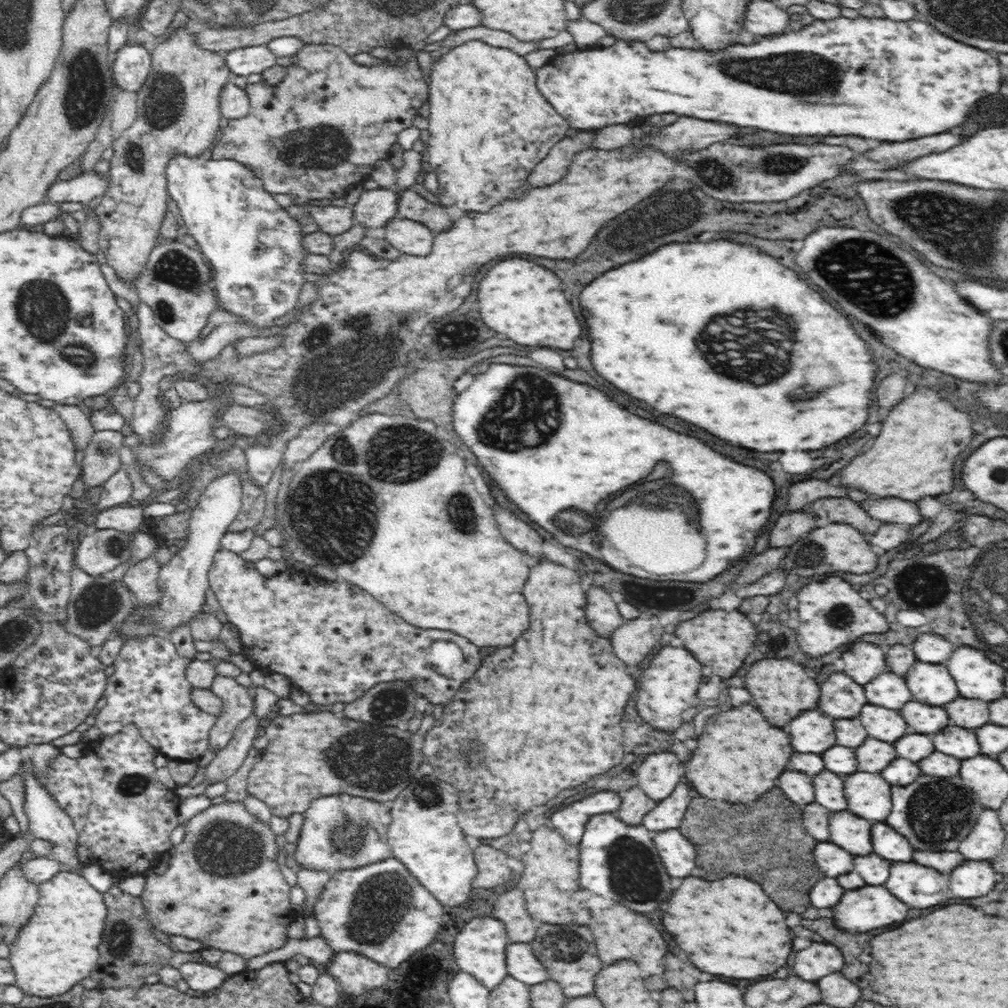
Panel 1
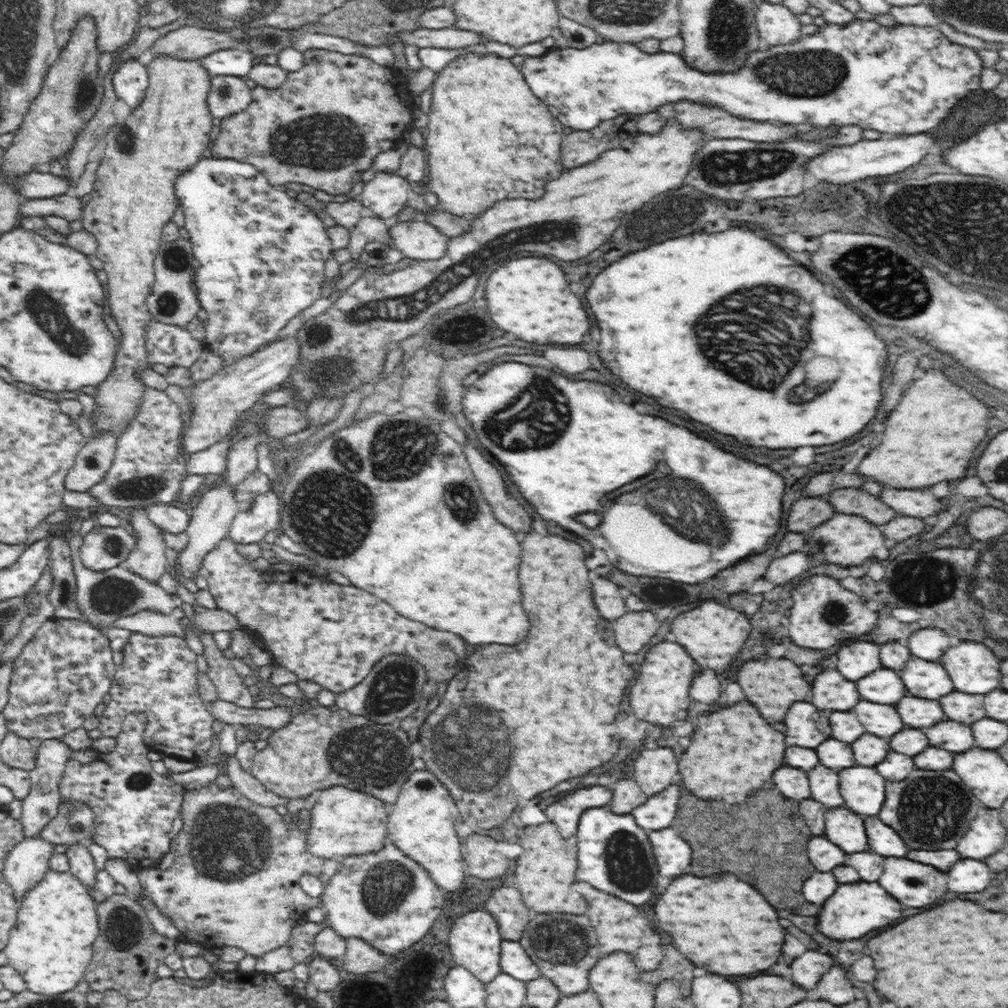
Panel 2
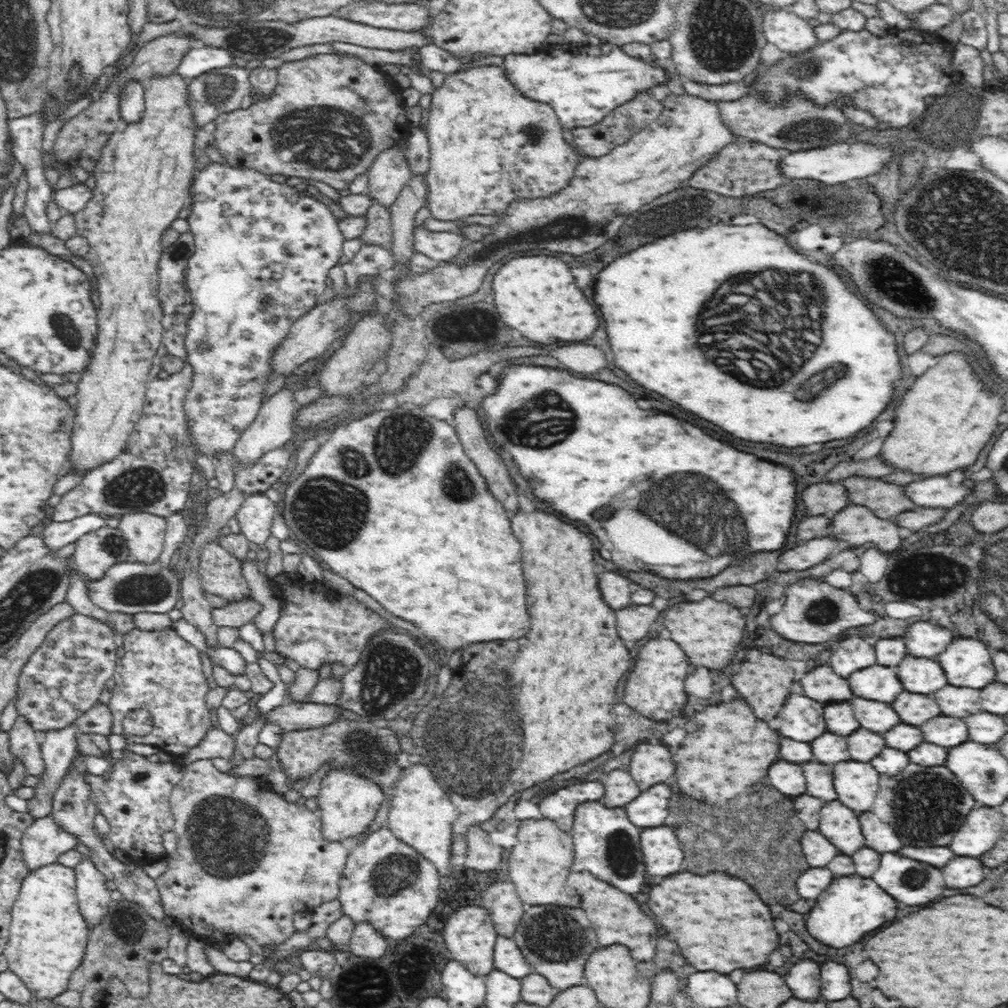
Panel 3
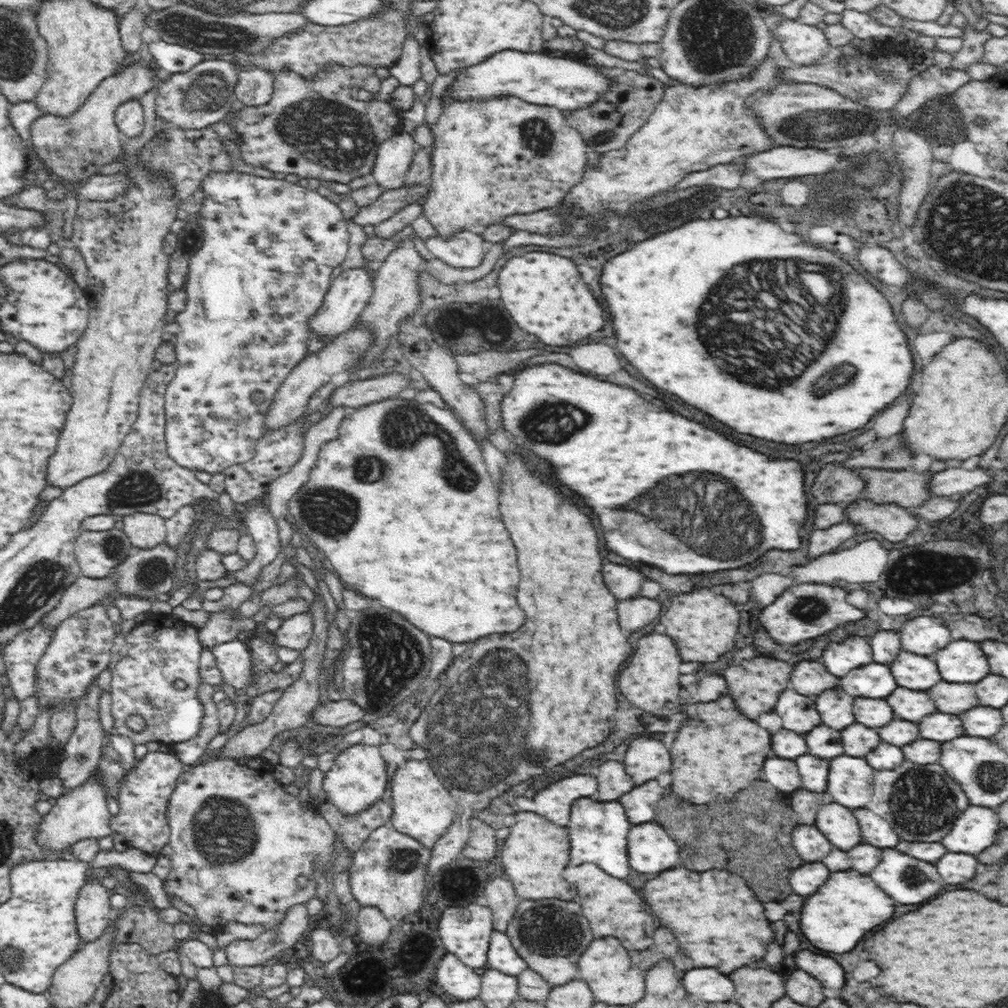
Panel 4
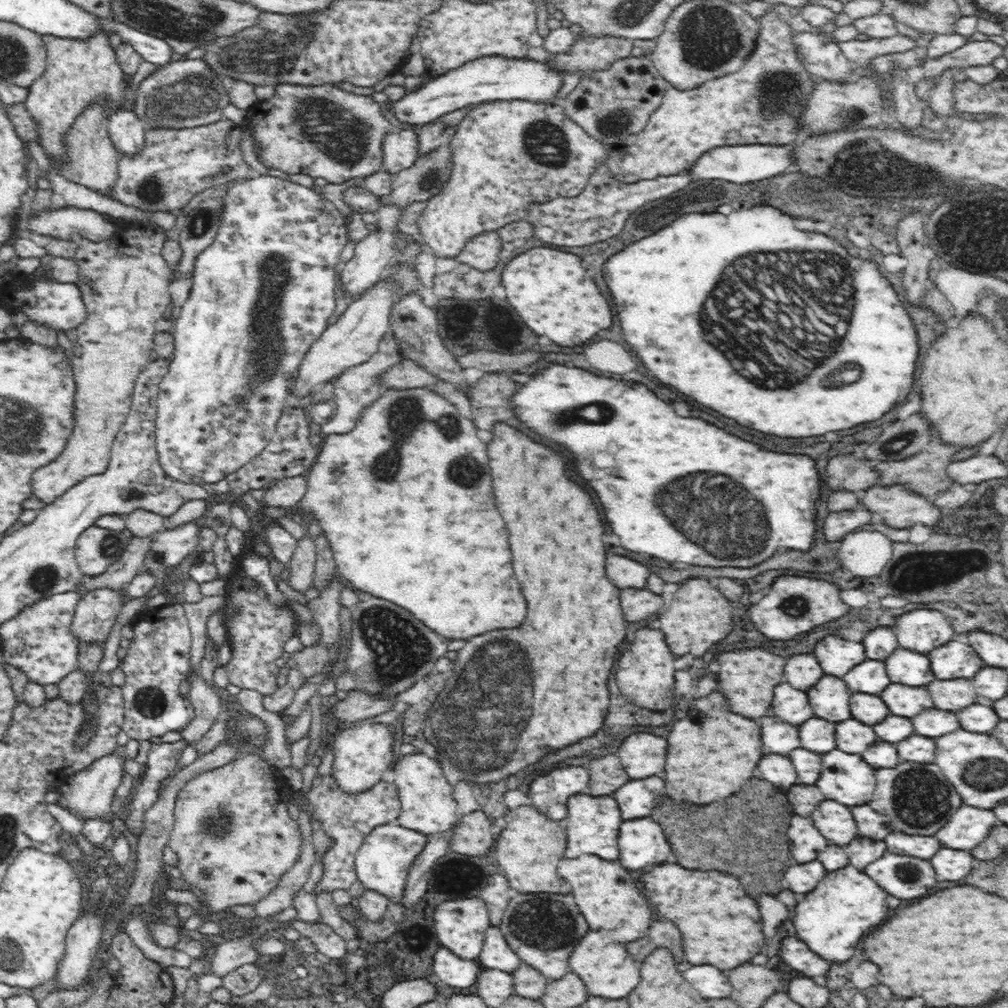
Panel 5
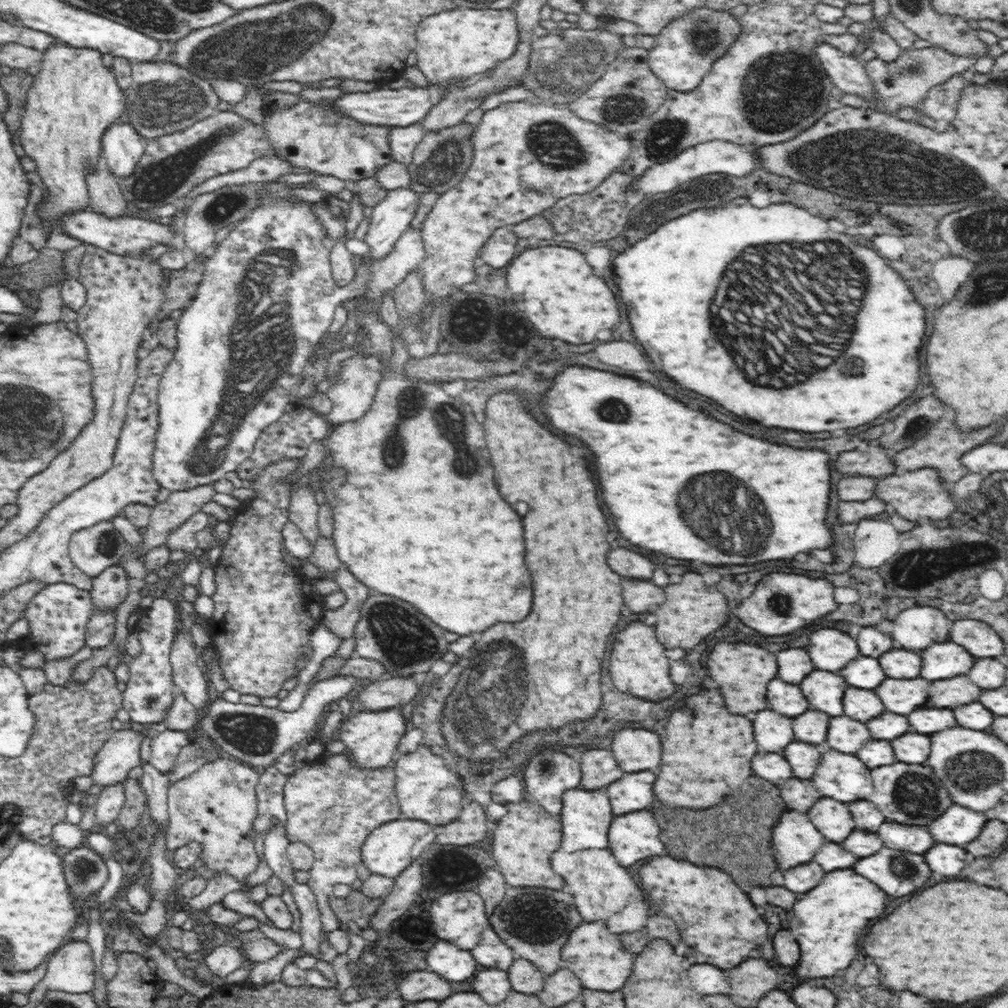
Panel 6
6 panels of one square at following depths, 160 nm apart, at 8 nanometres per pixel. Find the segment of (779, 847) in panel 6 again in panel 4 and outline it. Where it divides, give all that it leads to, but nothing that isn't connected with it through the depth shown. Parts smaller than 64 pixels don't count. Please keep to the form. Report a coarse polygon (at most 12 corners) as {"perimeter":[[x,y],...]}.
{"perimeter":[[797,823],[792,846],[802,863],[823,862],[833,844],[814,825]]}

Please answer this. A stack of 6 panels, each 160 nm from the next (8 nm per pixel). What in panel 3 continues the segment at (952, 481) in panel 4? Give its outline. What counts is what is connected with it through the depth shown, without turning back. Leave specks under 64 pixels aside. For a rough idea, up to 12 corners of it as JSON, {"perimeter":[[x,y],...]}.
{"perimeter":[[948,476],[905,486],[917,506],[950,509],[970,488]]}

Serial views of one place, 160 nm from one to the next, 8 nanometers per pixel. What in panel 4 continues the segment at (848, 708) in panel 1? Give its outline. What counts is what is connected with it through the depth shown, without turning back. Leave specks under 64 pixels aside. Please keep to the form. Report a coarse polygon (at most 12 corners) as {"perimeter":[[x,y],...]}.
{"perimeter":[[804,660],[790,680],[796,692],[815,698],[839,686],[824,663]]}

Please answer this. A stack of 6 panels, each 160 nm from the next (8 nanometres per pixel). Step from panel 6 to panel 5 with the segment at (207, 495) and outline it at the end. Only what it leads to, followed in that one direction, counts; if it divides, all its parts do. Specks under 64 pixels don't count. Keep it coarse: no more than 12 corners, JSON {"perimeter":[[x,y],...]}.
{"perimeter":[[152,535],[134,537],[104,574],[84,575],[76,591],[123,590],[144,567]]}

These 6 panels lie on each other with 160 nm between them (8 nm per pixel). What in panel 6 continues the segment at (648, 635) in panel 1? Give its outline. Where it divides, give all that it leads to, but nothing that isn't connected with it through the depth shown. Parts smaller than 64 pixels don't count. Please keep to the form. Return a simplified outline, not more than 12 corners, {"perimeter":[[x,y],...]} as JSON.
{"perimeter":[[622,582],[632,612],[664,602],[664,590],[644,582]]}

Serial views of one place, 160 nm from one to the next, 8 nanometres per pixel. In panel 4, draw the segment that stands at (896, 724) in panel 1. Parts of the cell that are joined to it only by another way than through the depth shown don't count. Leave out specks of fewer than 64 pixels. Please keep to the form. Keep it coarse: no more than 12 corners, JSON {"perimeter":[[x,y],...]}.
{"perimeter":[[856,696],[852,710],[868,728],[896,718],[882,698]]}

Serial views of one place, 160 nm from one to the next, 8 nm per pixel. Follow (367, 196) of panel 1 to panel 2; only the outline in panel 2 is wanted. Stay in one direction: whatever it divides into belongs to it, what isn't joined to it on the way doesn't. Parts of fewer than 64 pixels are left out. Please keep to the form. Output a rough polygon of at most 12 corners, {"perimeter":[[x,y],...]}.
{"perimeter":[[381,170],[364,183],[365,211],[392,222],[415,186]]}

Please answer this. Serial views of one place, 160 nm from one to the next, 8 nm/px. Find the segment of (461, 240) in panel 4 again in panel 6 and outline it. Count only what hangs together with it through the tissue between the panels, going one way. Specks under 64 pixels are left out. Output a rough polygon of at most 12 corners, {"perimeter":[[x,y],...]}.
{"perimeter":[[510,226],[496,229],[479,258],[494,268],[508,264],[519,239]]}

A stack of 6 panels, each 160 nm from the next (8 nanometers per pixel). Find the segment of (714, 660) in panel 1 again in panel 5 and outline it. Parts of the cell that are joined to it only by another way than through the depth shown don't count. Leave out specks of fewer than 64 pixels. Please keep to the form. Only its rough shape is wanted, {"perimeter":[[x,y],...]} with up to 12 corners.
{"perimeter":[[684,580],[660,614],[674,654],[708,654],[732,634],[732,602]]}

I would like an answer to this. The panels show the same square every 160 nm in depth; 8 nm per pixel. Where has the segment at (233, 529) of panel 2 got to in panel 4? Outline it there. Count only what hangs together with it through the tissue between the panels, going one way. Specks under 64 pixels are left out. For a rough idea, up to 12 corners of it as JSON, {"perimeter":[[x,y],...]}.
{"perimeter":[[244,506],[240,518],[256,543],[252,561],[222,577],[254,586],[282,552],[266,508]]}

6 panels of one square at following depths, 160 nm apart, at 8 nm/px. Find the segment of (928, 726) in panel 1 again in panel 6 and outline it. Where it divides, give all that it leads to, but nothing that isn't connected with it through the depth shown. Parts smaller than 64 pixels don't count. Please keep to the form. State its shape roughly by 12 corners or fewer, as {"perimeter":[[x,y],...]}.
{"perimeter":[[886,678],[876,694],[888,712],[906,716],[928,702],[928,682]]}

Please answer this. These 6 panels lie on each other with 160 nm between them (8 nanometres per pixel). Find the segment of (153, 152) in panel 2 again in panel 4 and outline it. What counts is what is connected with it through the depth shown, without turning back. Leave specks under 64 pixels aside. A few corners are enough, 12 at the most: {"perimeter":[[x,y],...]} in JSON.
{"perimeter":[[134,186],[79,200],[92,308],[47,484],[100,474],[164,340],[178,206]]}

